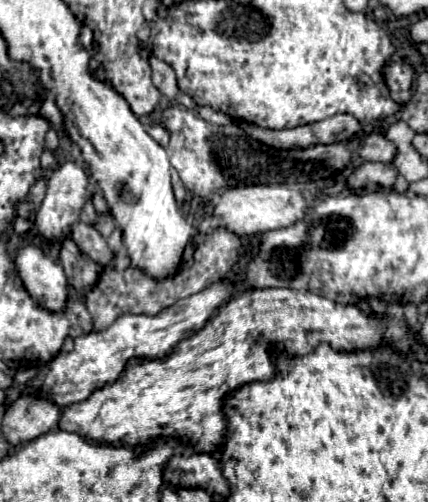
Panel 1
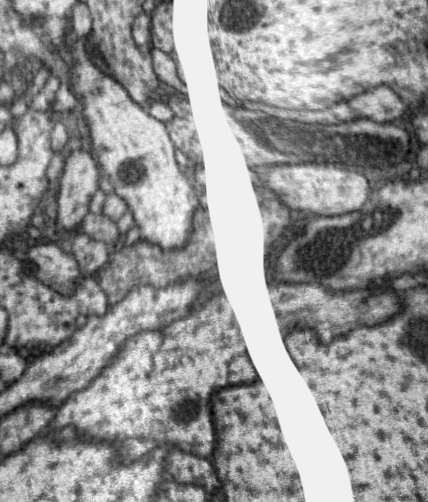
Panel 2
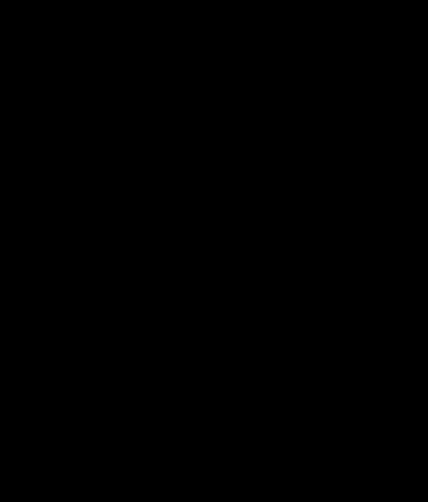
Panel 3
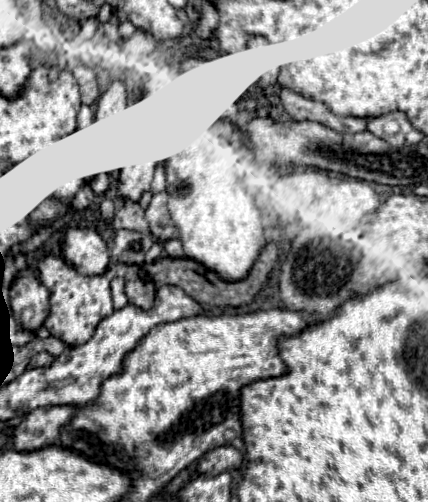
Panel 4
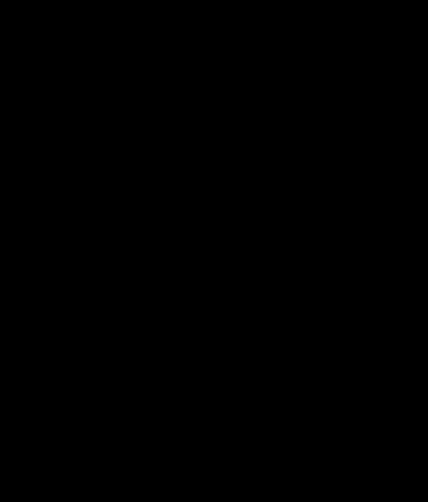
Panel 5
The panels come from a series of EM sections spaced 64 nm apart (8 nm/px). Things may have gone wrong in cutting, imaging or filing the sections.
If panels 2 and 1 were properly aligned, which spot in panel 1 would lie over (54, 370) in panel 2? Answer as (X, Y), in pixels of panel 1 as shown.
(45, 381)

